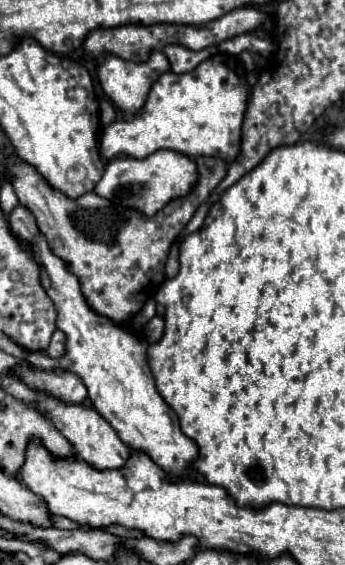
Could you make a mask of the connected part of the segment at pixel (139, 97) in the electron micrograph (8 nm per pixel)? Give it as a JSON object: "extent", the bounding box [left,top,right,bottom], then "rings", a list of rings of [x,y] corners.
{"extent":[99,51,171,115],"rings":[[[153,51],[151,57],[145,63],[135,63],[135,61],[125,61],[117,55],[107,55],[103,59],[103,63],[99,65],[99,83],[103,87],[103,91],[111,97],[111,101],[123,111],[123,113],[131,113],[137,115],[137,111],[141,111],[141,107],[145,105],[145,95],[149,95],[149,87],[159,79],[159,75],[163,75],[165,71],[171,71],[167,57],[161,51]]]}

